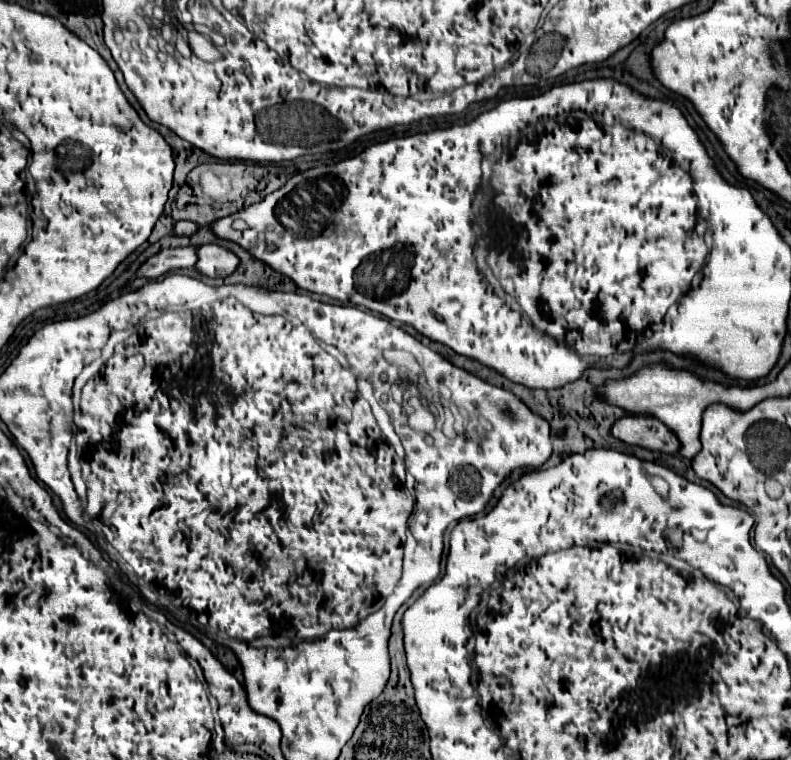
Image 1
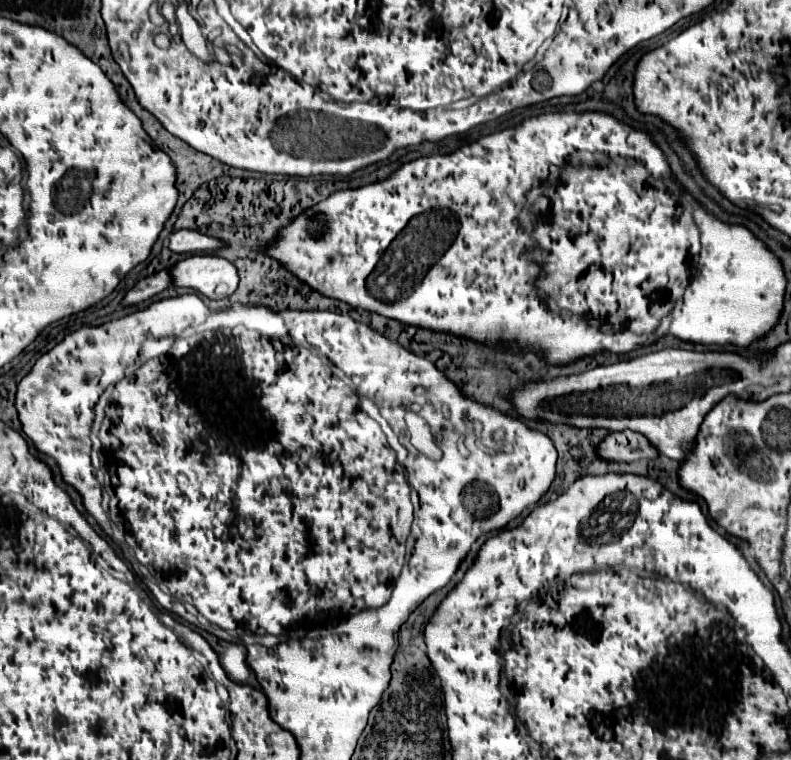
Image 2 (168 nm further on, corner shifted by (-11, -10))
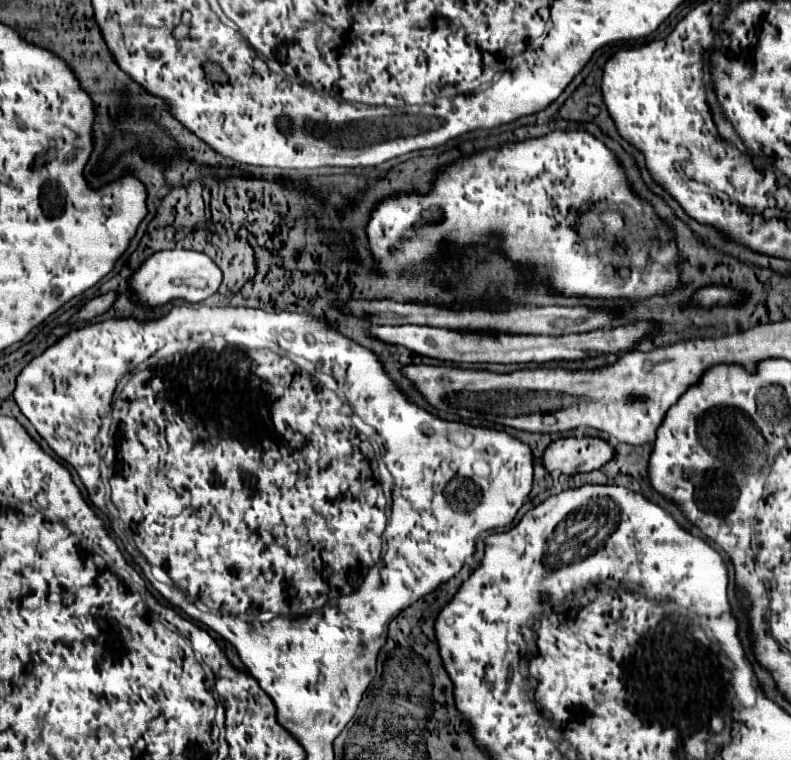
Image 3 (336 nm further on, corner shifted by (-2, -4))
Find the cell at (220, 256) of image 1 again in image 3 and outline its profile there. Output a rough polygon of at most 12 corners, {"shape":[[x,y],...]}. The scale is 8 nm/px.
{"shape":[[165,250],[133,274],[135,298],[203,302],[223,282],[205,254]]}

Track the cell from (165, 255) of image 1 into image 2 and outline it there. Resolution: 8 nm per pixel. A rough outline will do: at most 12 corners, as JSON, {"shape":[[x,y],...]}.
{"shape":[[168,270],[140,280],[124,296],[124,306],[134,306],[168,288]]}

